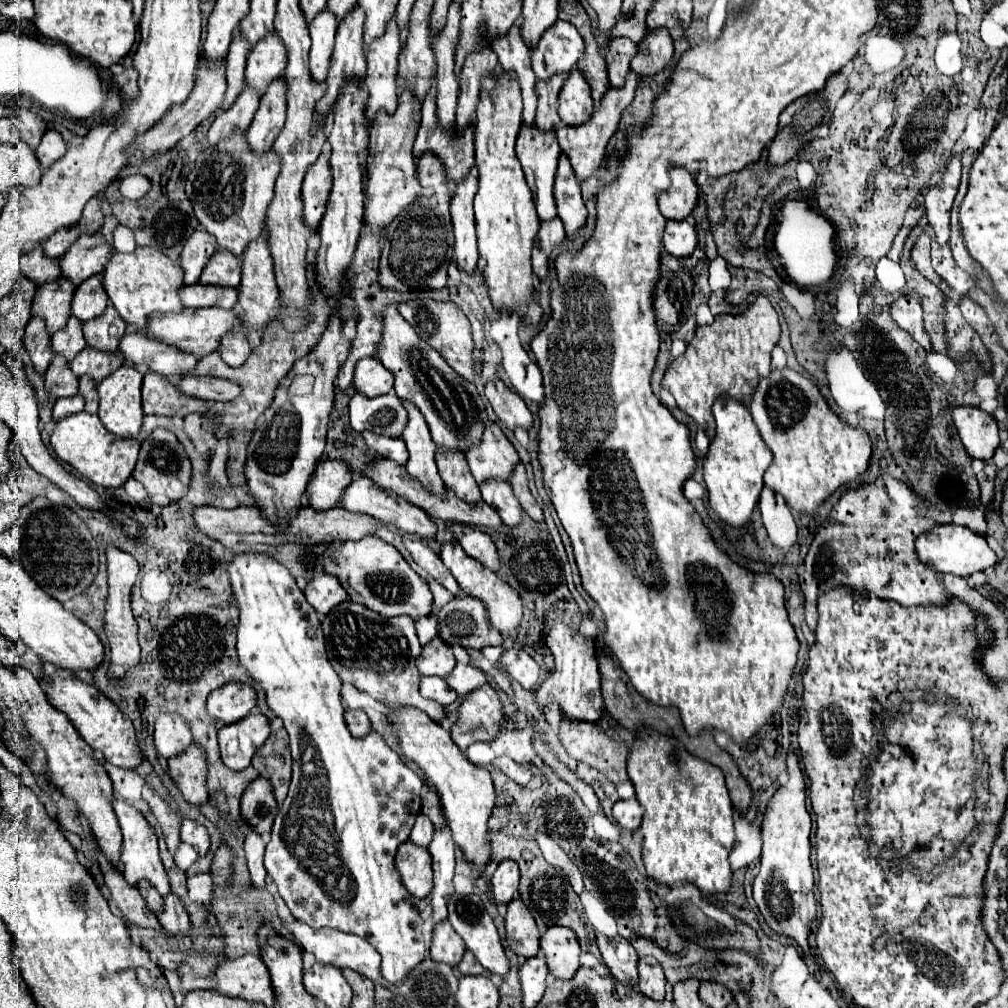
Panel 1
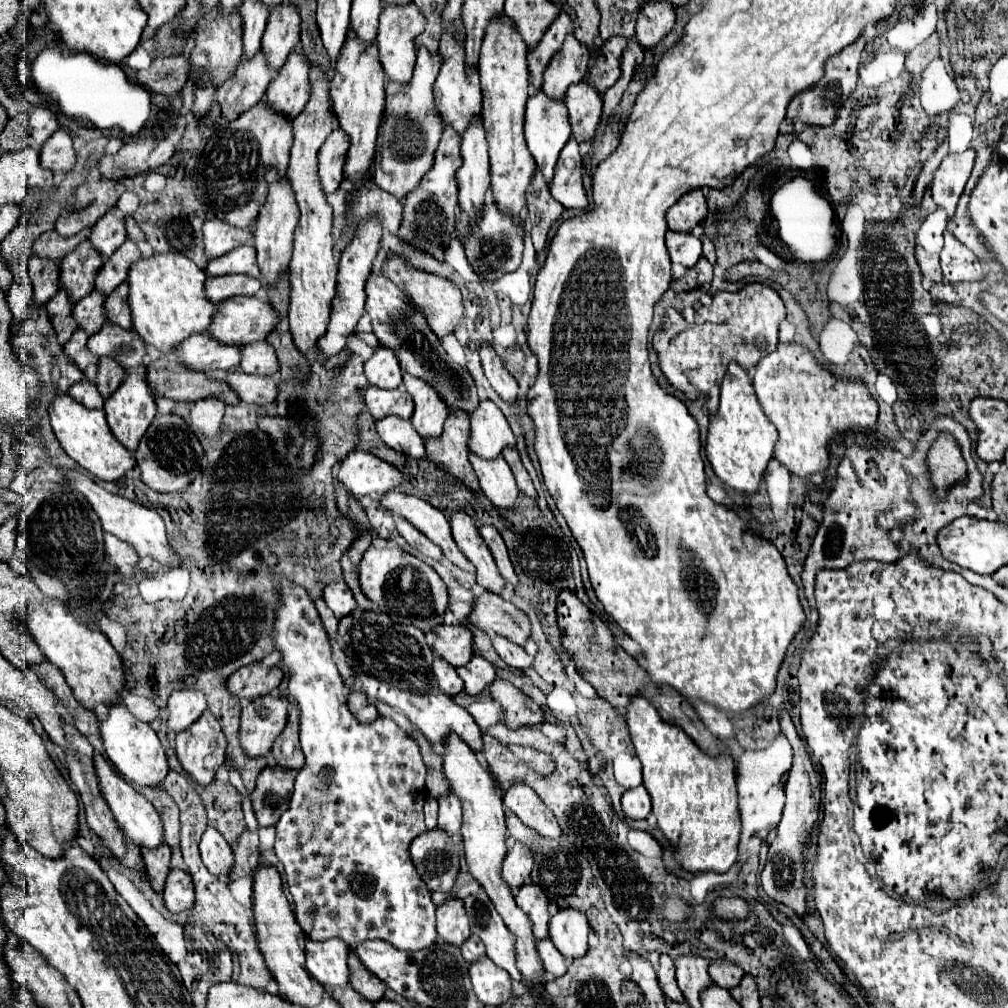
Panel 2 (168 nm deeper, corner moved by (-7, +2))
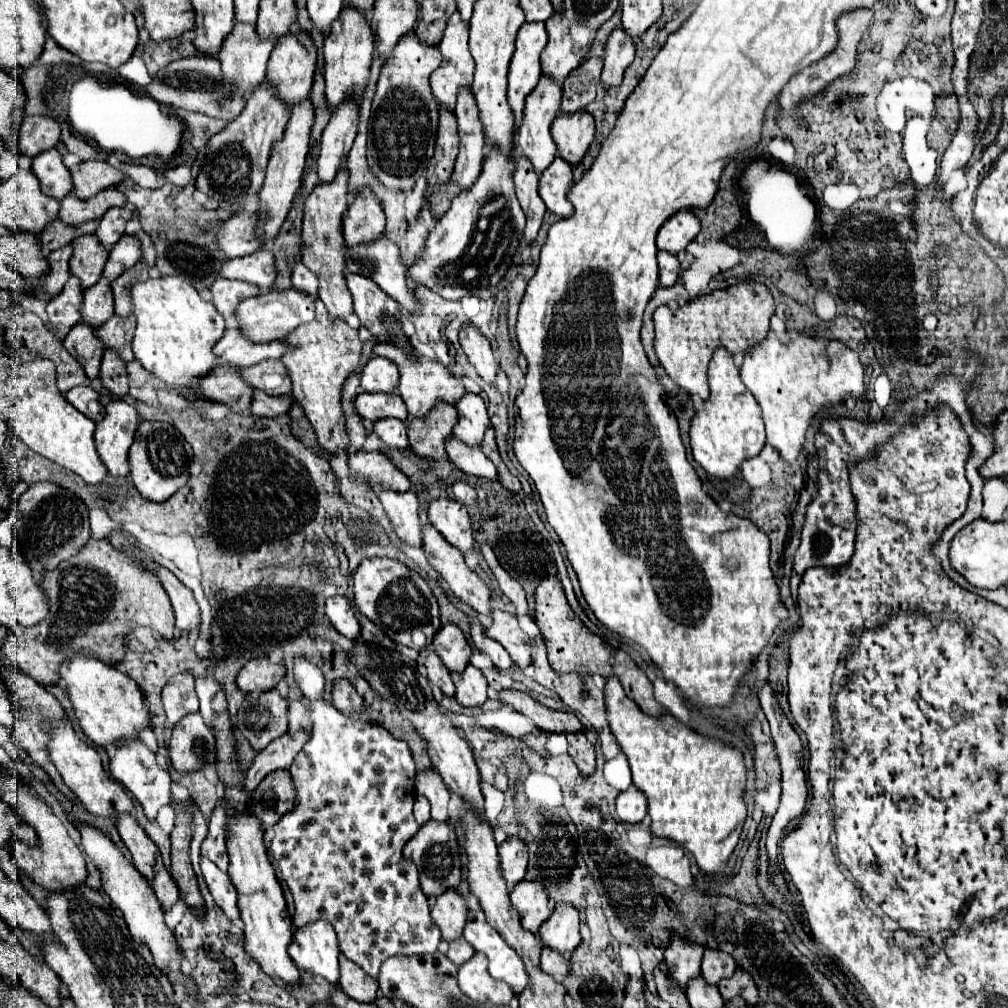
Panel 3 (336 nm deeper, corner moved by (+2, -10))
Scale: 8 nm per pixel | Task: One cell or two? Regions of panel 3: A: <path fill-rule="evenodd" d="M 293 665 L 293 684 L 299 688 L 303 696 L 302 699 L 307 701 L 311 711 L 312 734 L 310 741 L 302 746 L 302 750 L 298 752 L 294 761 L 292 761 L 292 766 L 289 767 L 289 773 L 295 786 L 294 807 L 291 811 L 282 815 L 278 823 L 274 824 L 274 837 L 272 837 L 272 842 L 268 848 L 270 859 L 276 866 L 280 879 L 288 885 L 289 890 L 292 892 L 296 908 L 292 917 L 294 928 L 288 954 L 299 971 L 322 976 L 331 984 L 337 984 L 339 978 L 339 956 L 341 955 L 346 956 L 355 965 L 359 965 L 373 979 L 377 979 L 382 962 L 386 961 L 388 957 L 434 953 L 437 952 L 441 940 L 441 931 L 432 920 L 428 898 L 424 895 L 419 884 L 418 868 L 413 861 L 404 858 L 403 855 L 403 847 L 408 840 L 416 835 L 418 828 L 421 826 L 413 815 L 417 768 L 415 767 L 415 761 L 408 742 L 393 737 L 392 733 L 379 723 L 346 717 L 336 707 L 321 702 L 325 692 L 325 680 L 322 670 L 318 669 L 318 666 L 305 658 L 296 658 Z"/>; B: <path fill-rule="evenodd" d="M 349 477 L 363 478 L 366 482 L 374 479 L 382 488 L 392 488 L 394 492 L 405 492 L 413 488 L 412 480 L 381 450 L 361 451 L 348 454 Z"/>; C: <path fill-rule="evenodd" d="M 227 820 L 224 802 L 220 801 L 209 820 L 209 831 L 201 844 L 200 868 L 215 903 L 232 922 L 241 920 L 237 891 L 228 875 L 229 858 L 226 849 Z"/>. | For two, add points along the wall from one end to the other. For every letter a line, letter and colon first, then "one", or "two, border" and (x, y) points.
A: two, border (294, 927), (300, 927), (317, 918), (327, 920), (333, 927), (338, 948), (342, 954)
B: one
C: two, border (201, 857), (206, 856), (226, 872)

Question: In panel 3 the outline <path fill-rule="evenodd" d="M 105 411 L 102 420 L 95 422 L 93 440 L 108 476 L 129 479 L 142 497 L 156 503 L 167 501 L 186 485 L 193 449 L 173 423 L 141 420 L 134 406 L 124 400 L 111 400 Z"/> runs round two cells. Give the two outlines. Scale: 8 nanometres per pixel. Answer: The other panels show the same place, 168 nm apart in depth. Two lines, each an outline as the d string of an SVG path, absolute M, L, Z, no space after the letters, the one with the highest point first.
M111 400L105 406L106 415L102 420L96 420L94 430L94 446L96 452L104 466L108 470L108 476L111 477L124 477L130 479L130 464L128 464L128 453L138 424L141 423L141 419L138 417L138 412L134 409L134 406L129 405L124 400Z
M141 420L128 453L131 485L146 500L156 503L167 501L188 482L188 469L194 456L192 450L173 423Z

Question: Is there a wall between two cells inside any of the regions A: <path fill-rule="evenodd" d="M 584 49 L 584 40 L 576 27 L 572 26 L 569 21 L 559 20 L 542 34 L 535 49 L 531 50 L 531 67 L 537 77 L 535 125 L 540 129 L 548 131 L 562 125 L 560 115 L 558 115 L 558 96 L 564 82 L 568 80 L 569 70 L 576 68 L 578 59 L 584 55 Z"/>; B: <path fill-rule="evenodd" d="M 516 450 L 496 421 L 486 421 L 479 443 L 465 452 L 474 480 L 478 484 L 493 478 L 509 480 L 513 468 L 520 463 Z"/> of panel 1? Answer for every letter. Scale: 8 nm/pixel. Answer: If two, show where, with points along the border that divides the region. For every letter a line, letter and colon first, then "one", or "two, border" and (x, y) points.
A: two, border (568, 71), (555, 72), (548, 78), (537, 80)
B: one

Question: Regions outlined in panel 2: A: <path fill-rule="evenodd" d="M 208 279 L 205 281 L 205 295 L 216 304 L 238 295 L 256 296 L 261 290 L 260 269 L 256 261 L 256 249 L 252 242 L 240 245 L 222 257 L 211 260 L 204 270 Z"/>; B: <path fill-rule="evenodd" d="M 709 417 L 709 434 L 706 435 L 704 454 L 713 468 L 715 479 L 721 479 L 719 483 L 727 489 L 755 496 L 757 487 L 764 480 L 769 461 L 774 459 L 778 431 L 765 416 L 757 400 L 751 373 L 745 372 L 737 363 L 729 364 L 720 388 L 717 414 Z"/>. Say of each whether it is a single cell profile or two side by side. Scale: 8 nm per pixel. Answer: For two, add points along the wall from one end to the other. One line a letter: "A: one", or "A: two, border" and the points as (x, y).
A: two, border (208, 278), (224, 274), (246, 274), (259, 279)
B: one

